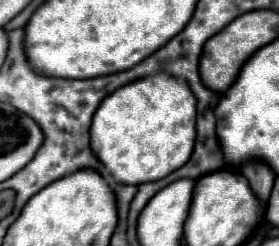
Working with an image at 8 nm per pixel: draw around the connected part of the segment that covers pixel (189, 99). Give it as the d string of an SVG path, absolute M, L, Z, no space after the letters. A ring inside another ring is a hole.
M157 74L121 86L93 116L93 152L123 184L145 184L181 168L195 146L197 98L185 80Z

